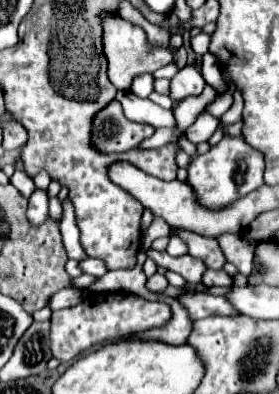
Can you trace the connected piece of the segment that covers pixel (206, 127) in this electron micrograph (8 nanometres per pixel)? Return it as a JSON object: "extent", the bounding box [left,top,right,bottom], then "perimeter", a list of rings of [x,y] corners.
{"extent":[187,112,219,144],"perimeter":[[[201,112],[195,120],[195,124],[191,128],[187,128],[187,138],[193,142],[193,144],[199,144],[199,142],[205,142],[213,136],[213,132],[217,130],[219,126],[219,118],[207,114],[207,112]]]}

